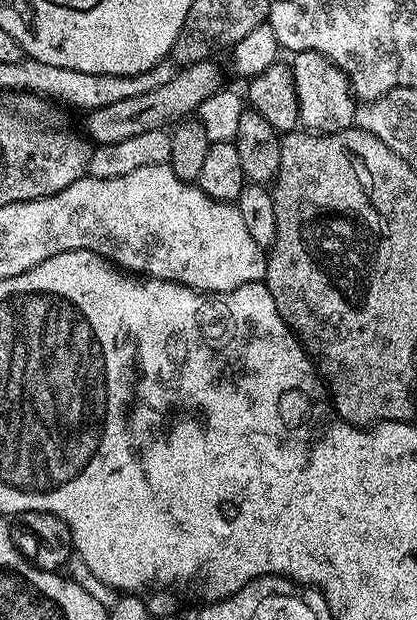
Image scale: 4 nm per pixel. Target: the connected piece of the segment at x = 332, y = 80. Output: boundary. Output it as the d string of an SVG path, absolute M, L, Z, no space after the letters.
M297 50L292 58L295 59L290 59L289 65L299 101L300 123L308 131L320 134L337 134L352 129L357 99L351 89L351 82L347 79L347 73L321 52Z

